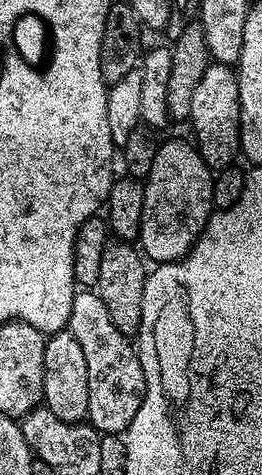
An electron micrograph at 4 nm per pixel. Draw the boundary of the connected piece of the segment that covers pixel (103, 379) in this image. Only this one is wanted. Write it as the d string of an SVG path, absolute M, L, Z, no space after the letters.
M95 291L74 292L71 303L71 315L69 316L68 332L75 335L79 347L83 350L83 356L87 359L87 421L98 433L102 435L121 435L125 428L135 419L139 407L145 398L145 376L141 361L137 357L134 342L111 323L111 315L107 312L107 306L103 299Z

